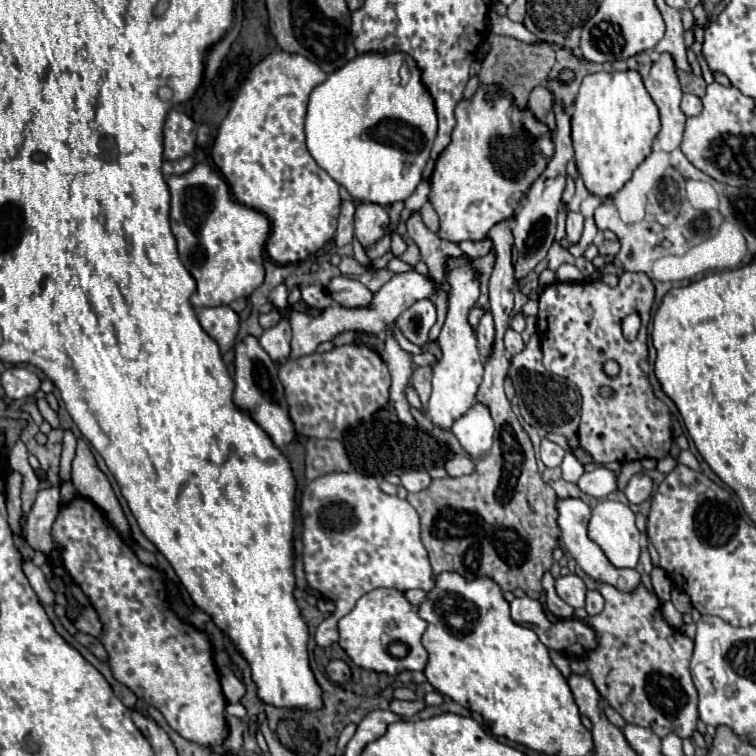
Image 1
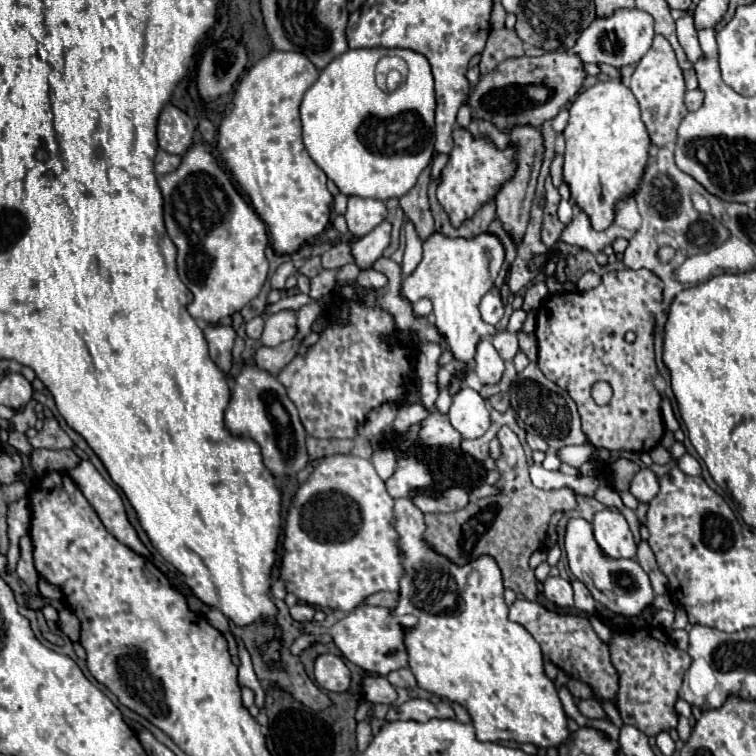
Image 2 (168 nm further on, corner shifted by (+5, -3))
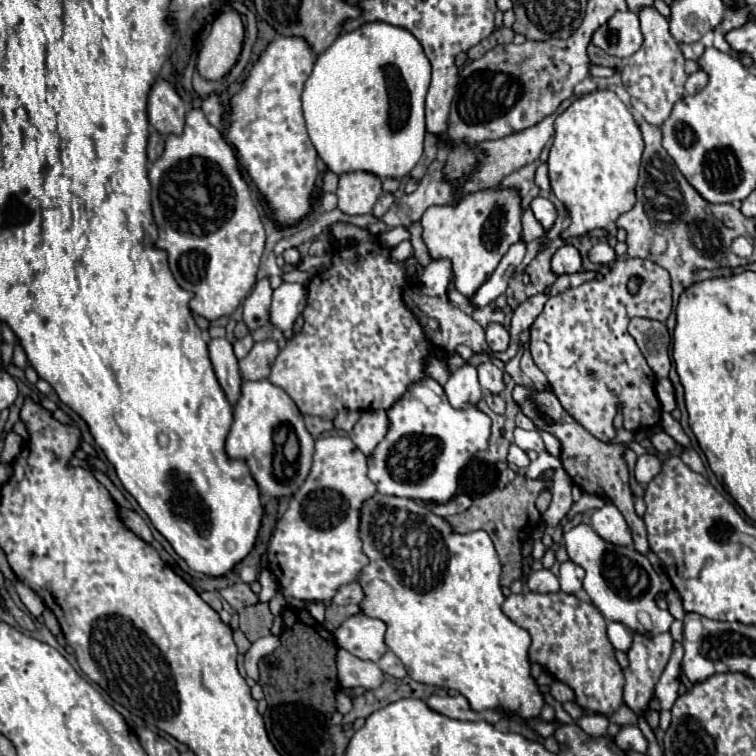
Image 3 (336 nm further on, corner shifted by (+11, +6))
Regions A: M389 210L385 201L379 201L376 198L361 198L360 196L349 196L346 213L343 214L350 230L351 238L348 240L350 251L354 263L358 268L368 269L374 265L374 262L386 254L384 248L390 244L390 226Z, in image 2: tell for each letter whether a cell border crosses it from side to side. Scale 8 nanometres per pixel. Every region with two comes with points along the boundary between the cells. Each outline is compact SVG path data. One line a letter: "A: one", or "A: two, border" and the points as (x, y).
A: two, border (387, 219), (385, 218), (367, 233), (357, 238), (351, 238)

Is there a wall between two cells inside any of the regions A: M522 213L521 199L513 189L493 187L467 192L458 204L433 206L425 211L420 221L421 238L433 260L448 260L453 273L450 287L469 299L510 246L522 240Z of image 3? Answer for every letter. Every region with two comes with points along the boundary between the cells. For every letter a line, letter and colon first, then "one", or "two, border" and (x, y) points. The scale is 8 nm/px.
A: one

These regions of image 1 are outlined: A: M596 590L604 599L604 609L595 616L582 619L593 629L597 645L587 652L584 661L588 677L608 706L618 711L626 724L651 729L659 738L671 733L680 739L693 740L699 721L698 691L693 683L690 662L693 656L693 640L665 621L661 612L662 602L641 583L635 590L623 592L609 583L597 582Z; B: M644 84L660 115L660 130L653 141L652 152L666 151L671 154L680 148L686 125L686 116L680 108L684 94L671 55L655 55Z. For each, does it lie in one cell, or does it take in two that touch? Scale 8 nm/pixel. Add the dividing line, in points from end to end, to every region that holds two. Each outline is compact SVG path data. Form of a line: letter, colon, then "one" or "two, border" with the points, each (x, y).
A: one
B: one

